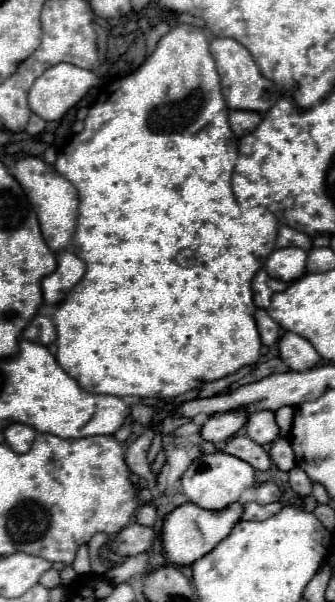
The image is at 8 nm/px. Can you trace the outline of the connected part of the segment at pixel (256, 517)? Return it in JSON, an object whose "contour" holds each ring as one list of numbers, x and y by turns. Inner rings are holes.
{"contour":[[246,503,242,511,242,521,262,521,270,515,278,513,282,509,282,503,270,503,270,505,258,505,258,503]]}

